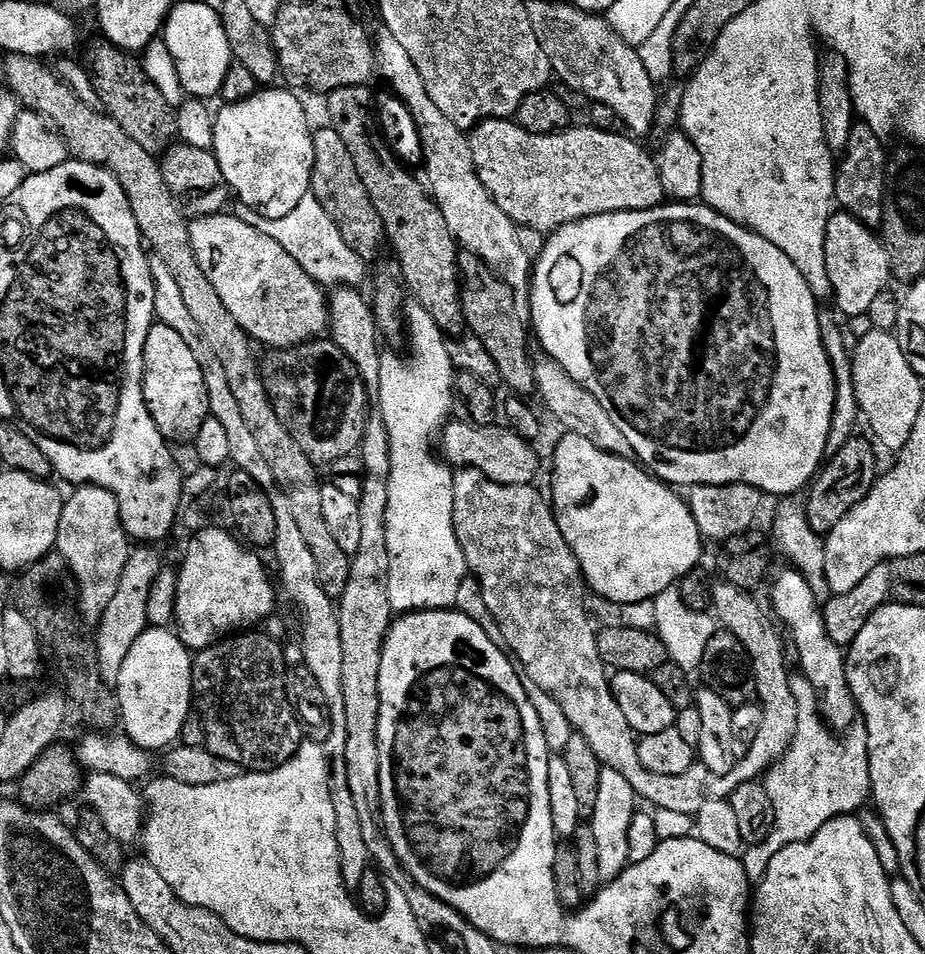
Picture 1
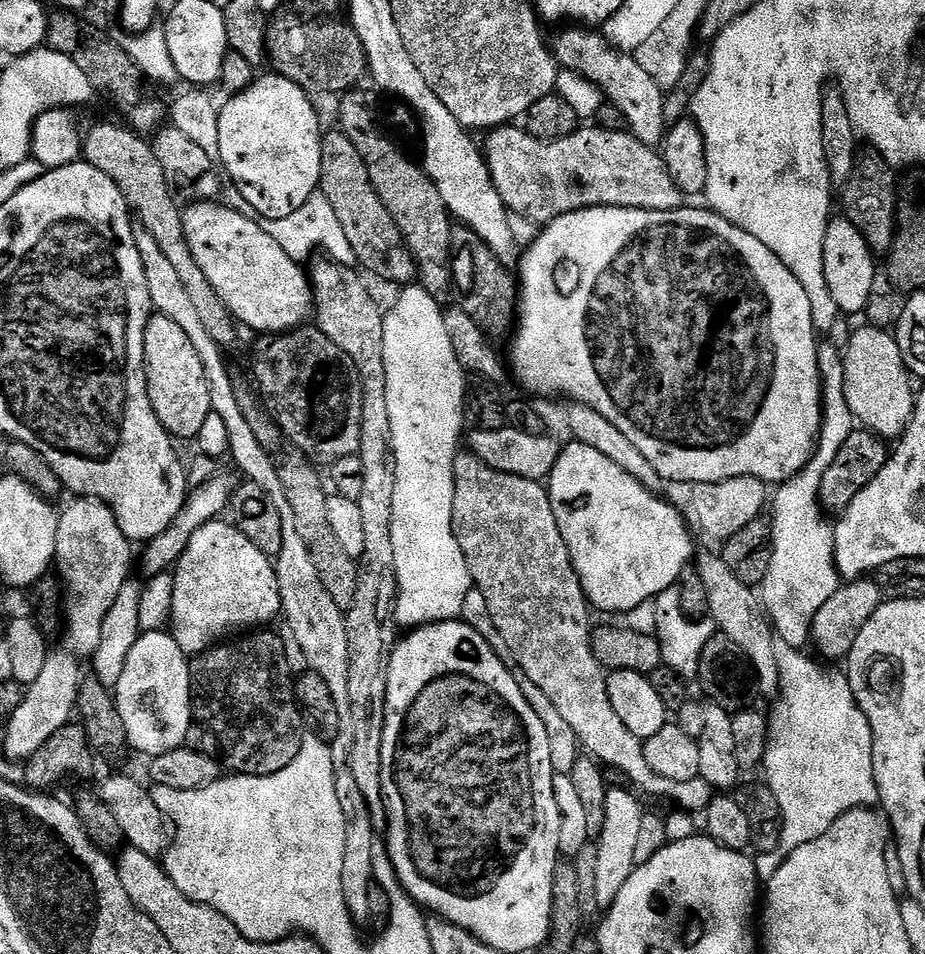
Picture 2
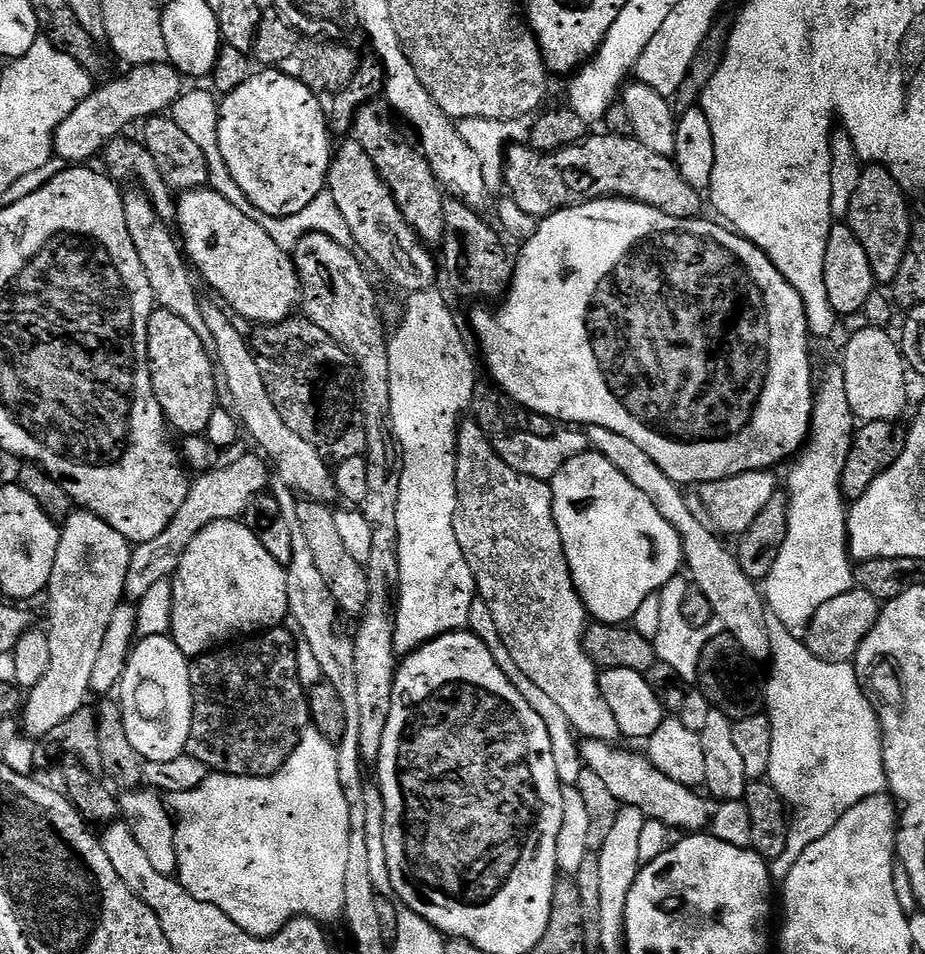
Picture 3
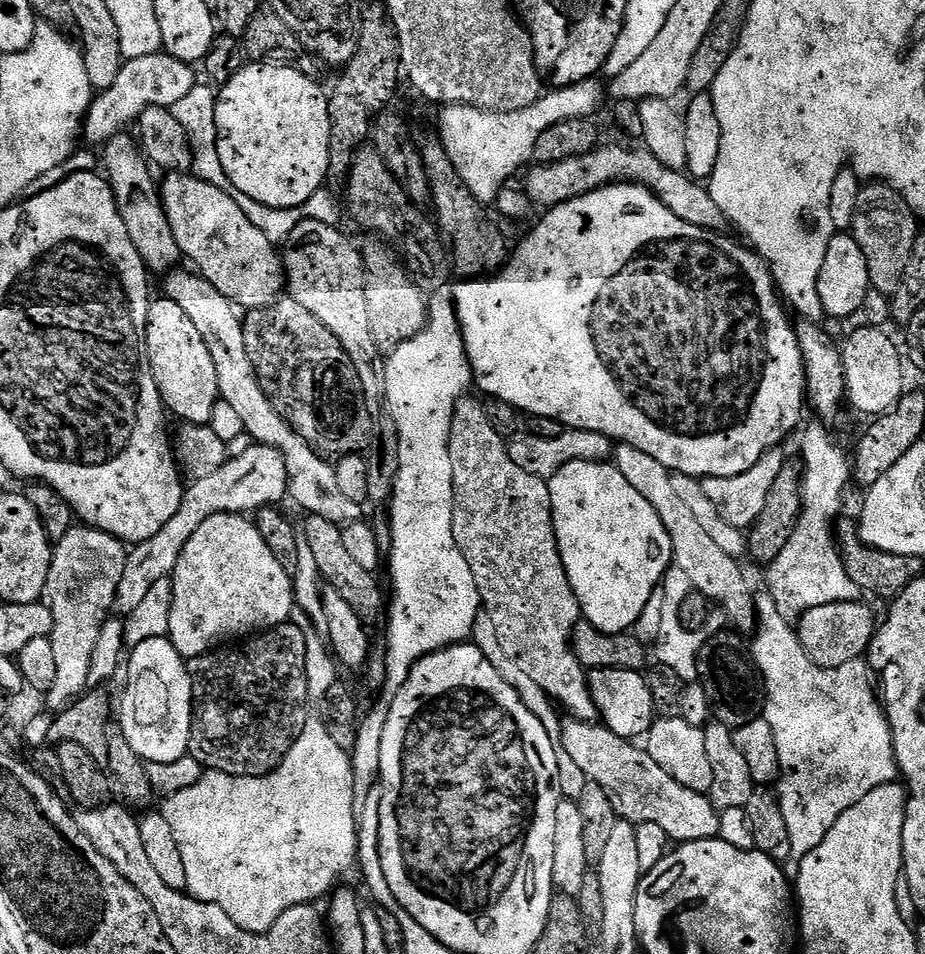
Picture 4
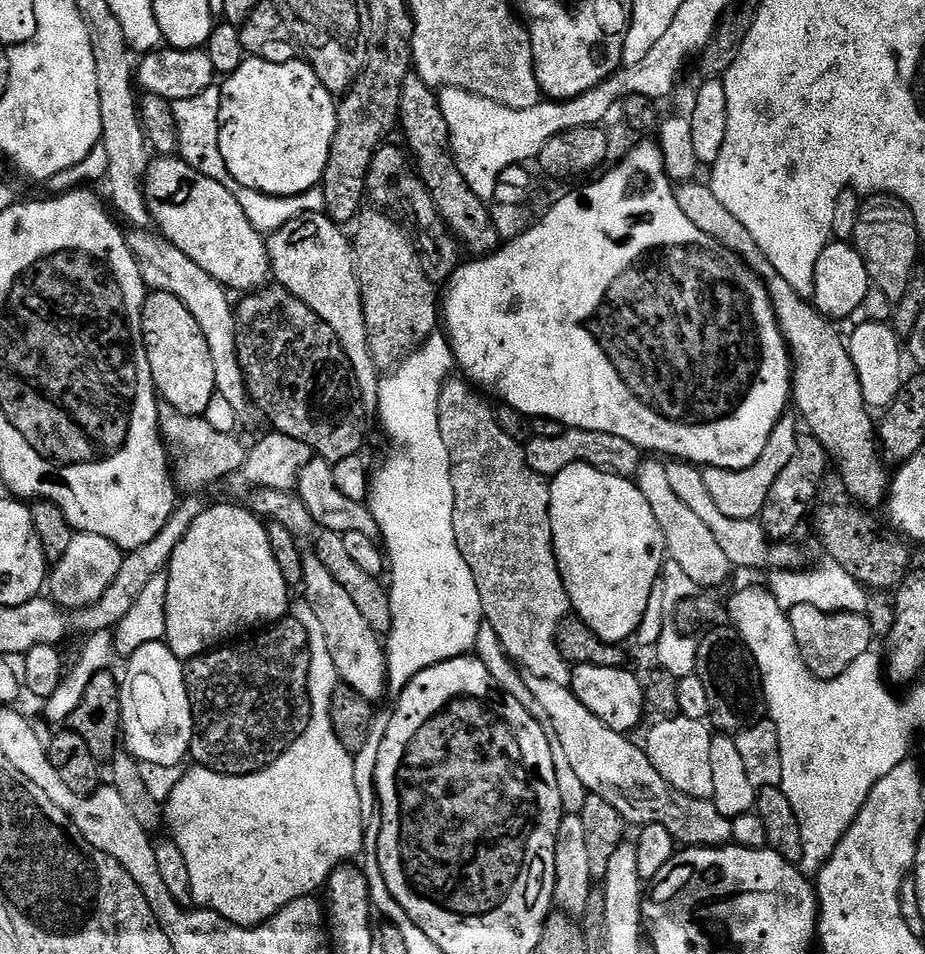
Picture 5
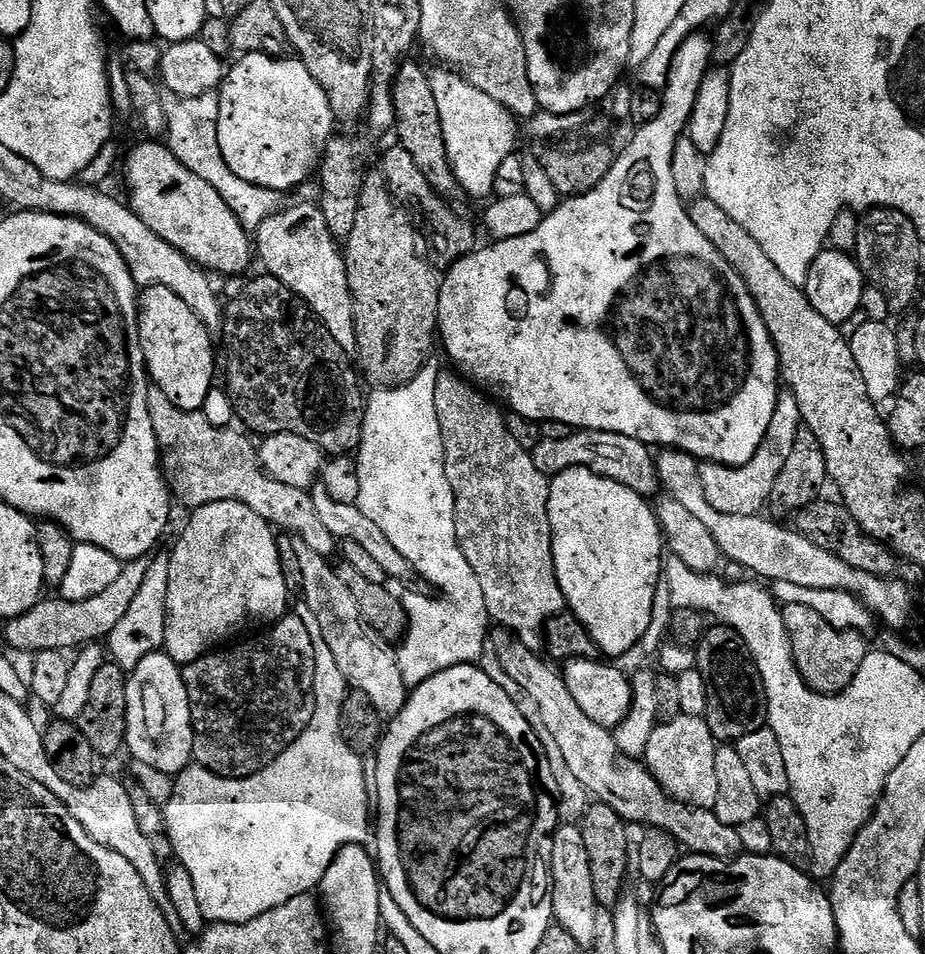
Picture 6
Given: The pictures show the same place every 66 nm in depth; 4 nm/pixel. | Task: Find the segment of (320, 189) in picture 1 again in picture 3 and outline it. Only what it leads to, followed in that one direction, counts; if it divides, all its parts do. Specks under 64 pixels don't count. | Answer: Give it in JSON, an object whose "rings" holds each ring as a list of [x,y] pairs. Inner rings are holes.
{"rings":[[[348,138],[343,141],[344,144],[335,149],[332,154],[332,164],[328,167],[328,178],[326,181],[326,190],[334,198],[334,203],[338,205],[338,211],[342,218],[346,218],[346,226],[350,226],[353,245],[366,257],[367,263],[380,268],[384,276],[392,279],[392,284],[396,288],[401,288],[404,294],[413,292],[426,292],[437,287],[436,272],[438,276],[438,260],[431,256],[429,245],[425,244],[415,230],[406,222],[402,210],[394,202],[392,192],[388,189],[388,183],[380,177],[374,162],[370,162],[370,154],[358,146],[355,138]]]}

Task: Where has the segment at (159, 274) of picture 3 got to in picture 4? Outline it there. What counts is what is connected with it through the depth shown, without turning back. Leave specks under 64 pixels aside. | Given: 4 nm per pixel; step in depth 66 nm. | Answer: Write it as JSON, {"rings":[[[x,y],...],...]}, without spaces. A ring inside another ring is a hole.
{"rings":[[[119,134],[111,136],[108,143],[103,145],[102,152],[105,168],[103,171],[112,187],[118,214],[122,214],[126,234],[130,234],[130,242],[134,242],[134,250],[138,250],[138,254],[144,259],[144,266],[149,273],[167,274],[173,271],[179,265],[176,263],[182,260],[182,253],[174,238],[174,230],[170,230],[164,203],[160,200],[158,180],[152,177],[153,169],[142,155],[139,143],[133,137],[131,140],[126,134]]]}

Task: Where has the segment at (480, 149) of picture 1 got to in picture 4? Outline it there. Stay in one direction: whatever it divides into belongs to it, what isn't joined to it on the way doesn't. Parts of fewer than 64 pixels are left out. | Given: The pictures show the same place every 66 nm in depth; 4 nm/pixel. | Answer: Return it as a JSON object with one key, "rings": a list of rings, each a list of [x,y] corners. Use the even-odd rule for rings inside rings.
{"rings":[[[606,144],[597,146],[590,154],[566,158],[566,162],[533,167],[526,185],[533,205],[540,207],[541,204],[541,209],[544,210],[557,208],[567,200],[585,196],[594,190],[605,188],[607,184],[643,182],[664,203],[666,210],[670,210],[670,214],[677,218],[682,218],[682,222],[690,222],[708,232],[720,232],[727,229],[724,227],[729,227],[729,220],[722,214],[722,210],[718,210],[718,202],[714,202],[711,192],[701,181],[692,179],[684,172],[675,172],[662,166],[662,162],[658,162],[658,158],[654,158],[654,154],[650,154],[643,146],[623,148],[620,144]]]}

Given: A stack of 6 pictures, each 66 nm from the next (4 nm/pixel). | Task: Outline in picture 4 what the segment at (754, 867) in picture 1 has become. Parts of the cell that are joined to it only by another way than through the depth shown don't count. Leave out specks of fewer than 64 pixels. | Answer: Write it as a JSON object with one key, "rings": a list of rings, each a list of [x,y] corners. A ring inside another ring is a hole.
{"rings":[[[761,594],[755,597],[755,602],[756,641],[751,641],[750,651],[764,677],[766,703],[763,719],[770,722],[770,730],[774,730],[774,746],[778,746],[780,809],[786,818],[786,828],[790,830],[793,857],[803,858],[816,851],[846,810],[862,802],[870,790],[897,779],[892,727],[888,725],[888,716],[873,681],[872,684],[868,681],[870,669],[863,659],[851,660],[837,668],[819,668],[802,646],[797,629],[778,614],[774,598]]]}

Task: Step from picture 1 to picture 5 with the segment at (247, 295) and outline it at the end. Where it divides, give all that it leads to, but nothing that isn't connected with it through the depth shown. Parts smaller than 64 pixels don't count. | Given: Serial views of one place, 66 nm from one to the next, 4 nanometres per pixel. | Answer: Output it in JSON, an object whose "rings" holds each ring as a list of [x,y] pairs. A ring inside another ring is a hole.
{"rings":[[[157,155],[148,166],[144,195],[148,197],[152,223],[159,235],[178,246],[186,258],[198,262],[223,288],[251,294],[269,283],[265,237],[250,226],[250,218],[246,218],[242,206],[238,206],[238,198],[234,198],[226,186],[214,182],[214,178],[206,178],[206,174],[198,174],[198,170],[179,155]]]}

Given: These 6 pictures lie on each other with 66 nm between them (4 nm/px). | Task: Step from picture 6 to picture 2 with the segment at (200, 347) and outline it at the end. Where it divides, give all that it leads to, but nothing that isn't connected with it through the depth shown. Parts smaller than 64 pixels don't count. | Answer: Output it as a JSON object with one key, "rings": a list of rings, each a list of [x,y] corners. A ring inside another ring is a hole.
{"rings":[[[159,314],[148,317],[144,335],[144,369],[150,406],[154,414],[158,414],[158,422],[162,422],[168,435],[177,441],[195,441],[213,411],[210,386],[206,382],[206,370],[202,370],[202,358],[198,358],[198,350],[194,350],[189,336],[178,322]]]}

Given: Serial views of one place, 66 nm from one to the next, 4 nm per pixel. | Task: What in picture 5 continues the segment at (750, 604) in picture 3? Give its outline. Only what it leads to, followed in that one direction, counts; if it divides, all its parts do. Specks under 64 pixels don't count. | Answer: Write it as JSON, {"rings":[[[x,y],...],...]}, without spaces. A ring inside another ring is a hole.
{"rings":[[[656,458],[645,460],[648,461],[637,470],[634,482],[638,490],[642,490],[642,498],[646,498],[654,518],[658,518],[658,526],[664,535],[667,559],[678,562],[678,566],[682,566],[683,572],[686,573],[686,578],[690,578],[701,589],[716,588],[719,584],[726,583],[728,575],[733,575],[734,572],[730,558],[726,558],[726,553],[723,552],[722,546],[718,546],[714,534],[710,534],[706,522],[697,518],[680,501],[678,494],[674,494],[670,481],[666,479],[664,464]]]}

